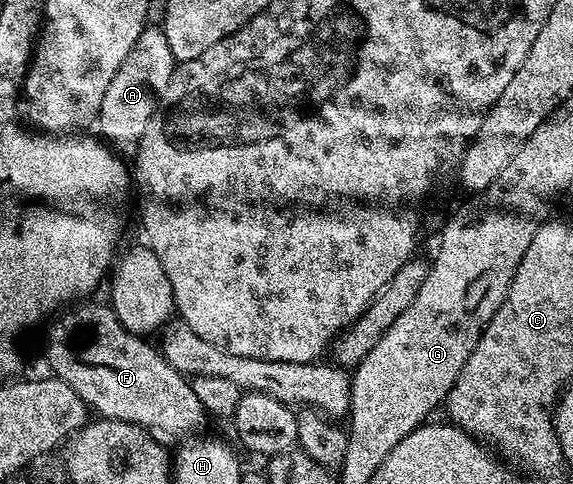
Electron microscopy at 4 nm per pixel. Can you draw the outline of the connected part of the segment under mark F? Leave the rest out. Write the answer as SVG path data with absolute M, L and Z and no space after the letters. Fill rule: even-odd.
M95 301L80 302L54 320L47 335L50 374L65 381L96 416L144 427L167 445L198 436L209 416L197 401L188 376L173 369L144 336L129 333L106 302L91 302Z

